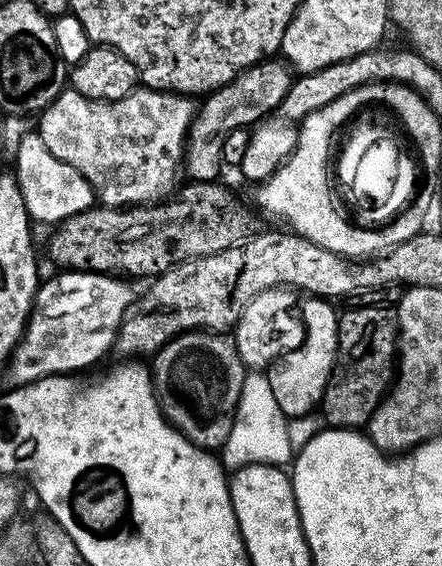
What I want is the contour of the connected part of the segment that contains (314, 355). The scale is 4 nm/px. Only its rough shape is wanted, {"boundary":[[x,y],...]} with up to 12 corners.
{"boundary":[[334,303],[299,306],[301,346],[267,370],[289,420],[320,403],[337,360]]}

